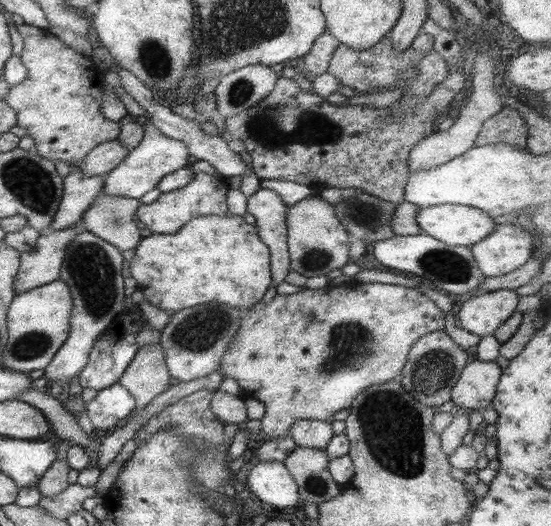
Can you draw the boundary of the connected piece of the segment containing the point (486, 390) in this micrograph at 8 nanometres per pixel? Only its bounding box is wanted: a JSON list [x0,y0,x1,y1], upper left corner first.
[450,361,502,411]

